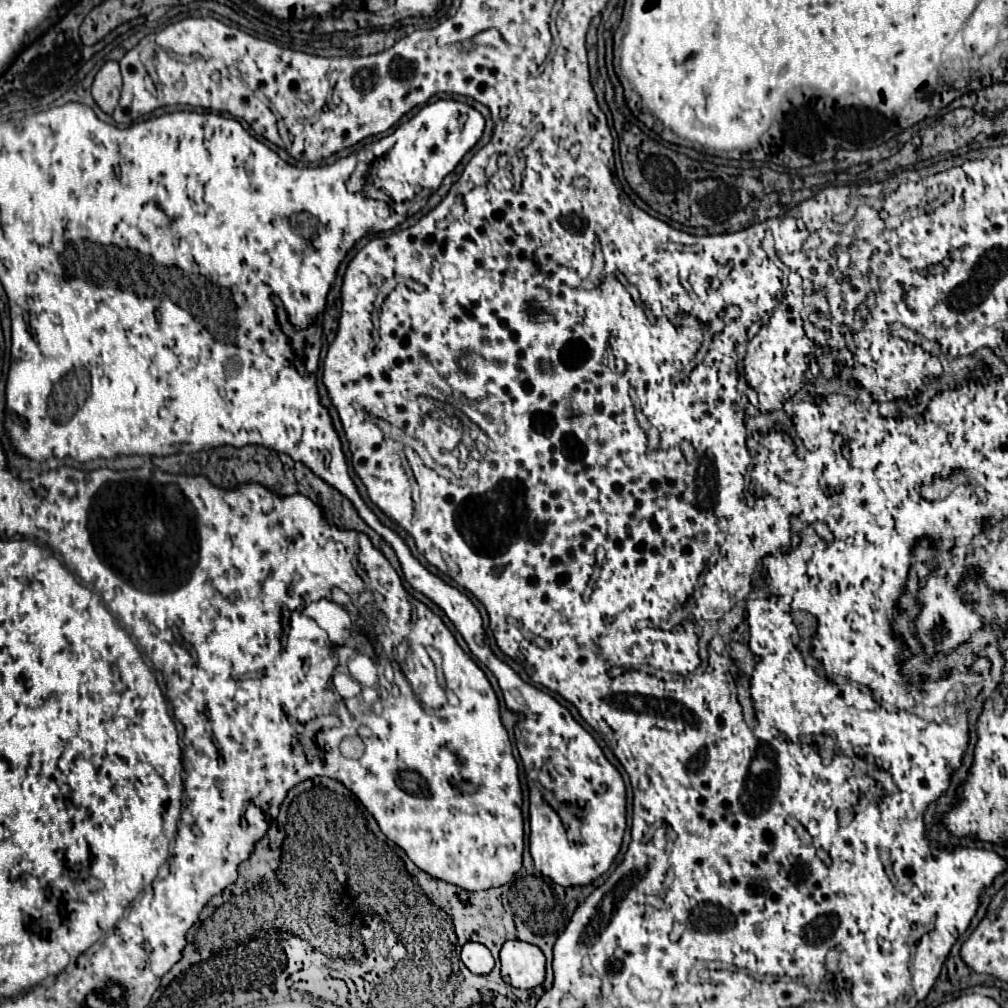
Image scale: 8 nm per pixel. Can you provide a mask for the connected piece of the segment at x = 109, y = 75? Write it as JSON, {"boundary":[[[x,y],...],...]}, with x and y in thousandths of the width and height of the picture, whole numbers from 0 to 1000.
{"boundary":[[[115,61],[103,63],[91,82],[91,96],[103,112],[113,110],[119,98],[119,88],[121,88],[121,76],[119,76],[117,63]]]}

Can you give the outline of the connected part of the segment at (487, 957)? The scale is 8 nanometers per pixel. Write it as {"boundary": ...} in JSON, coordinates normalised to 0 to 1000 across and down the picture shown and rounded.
{"boundary":[[[464,934],[460,939],[458,939],[458,945],[456,945],[460,957],[472,965],[472,967],[482,967],[488,963],[490,959],[490,951],[488,951],[488,945],[486,941],[482,941],[482,938],[478,936],[472,936],[472,934]]]}

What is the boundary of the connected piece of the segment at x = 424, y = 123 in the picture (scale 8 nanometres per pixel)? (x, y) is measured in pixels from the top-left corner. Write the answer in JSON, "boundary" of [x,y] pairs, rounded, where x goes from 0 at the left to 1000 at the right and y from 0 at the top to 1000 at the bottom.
{"boundary":[[[437,98],[433,102],[421,104],[407,120],[399,122],[391,132],[375,138],[367,144],[371,160],[367,164],[367,174],[371,186],[379,188],[389,195],[391,201],[411,199],[413,191],[421,186],[433,189],[438,178],[450,170],[456,158],[472,144],[480,130],[480,116],[466,104]]]}

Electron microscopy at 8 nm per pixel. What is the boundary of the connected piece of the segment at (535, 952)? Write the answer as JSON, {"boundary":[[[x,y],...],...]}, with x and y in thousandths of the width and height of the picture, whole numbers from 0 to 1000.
{"boundary":[[[502,934],[496,941],[498,971],[516,981],[528,981],[540,973],[540,945],[522,934]]]}

